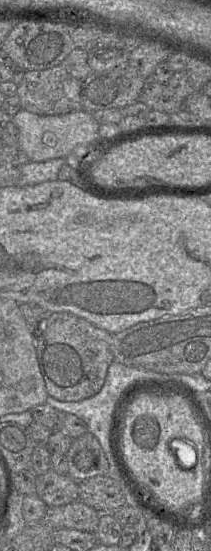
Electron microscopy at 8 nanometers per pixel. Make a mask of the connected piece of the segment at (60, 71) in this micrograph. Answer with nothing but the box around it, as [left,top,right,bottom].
[17,66,83,115]

